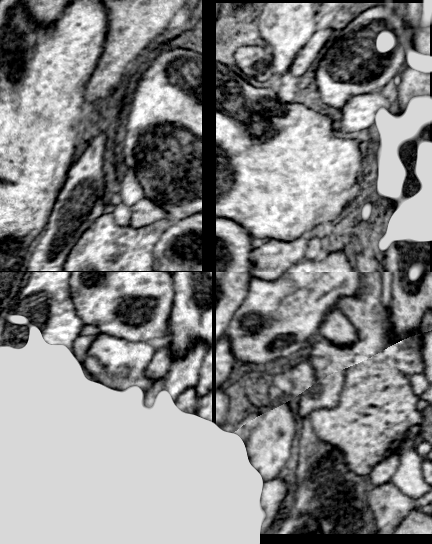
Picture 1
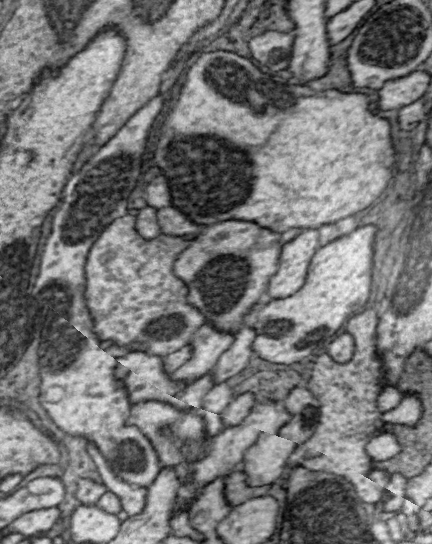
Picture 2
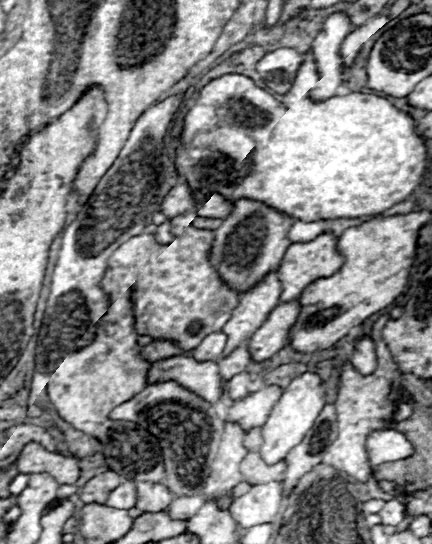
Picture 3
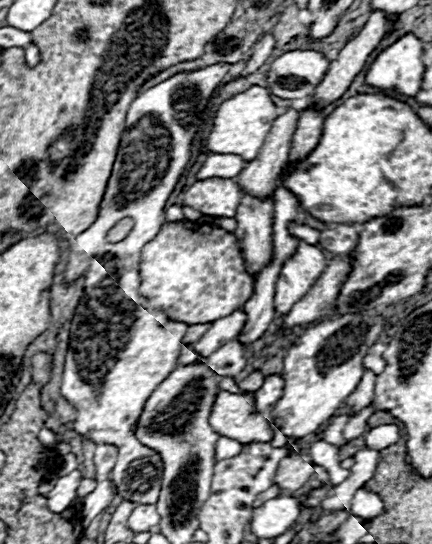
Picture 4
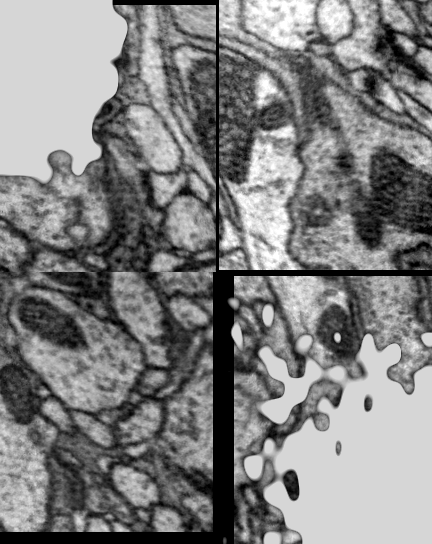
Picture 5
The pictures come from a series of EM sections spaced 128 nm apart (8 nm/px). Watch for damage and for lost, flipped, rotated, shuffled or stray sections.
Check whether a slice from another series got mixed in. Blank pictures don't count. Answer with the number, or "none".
none

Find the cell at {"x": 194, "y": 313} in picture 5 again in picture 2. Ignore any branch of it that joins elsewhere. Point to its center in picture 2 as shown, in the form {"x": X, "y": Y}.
{"x": 175, "y": 360}

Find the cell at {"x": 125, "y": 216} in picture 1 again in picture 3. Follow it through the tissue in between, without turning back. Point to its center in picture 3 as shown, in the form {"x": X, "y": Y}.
{"x": 164, "y": 235}

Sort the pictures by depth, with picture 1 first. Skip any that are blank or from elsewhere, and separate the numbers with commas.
1, 2, 3, 4, 5

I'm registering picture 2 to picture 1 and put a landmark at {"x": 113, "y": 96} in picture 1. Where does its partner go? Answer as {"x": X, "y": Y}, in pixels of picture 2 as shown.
{"x": 139, "y": 86}

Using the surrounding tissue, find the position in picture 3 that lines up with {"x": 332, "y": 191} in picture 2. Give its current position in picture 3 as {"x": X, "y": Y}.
{"x": 346, "y": 184}

